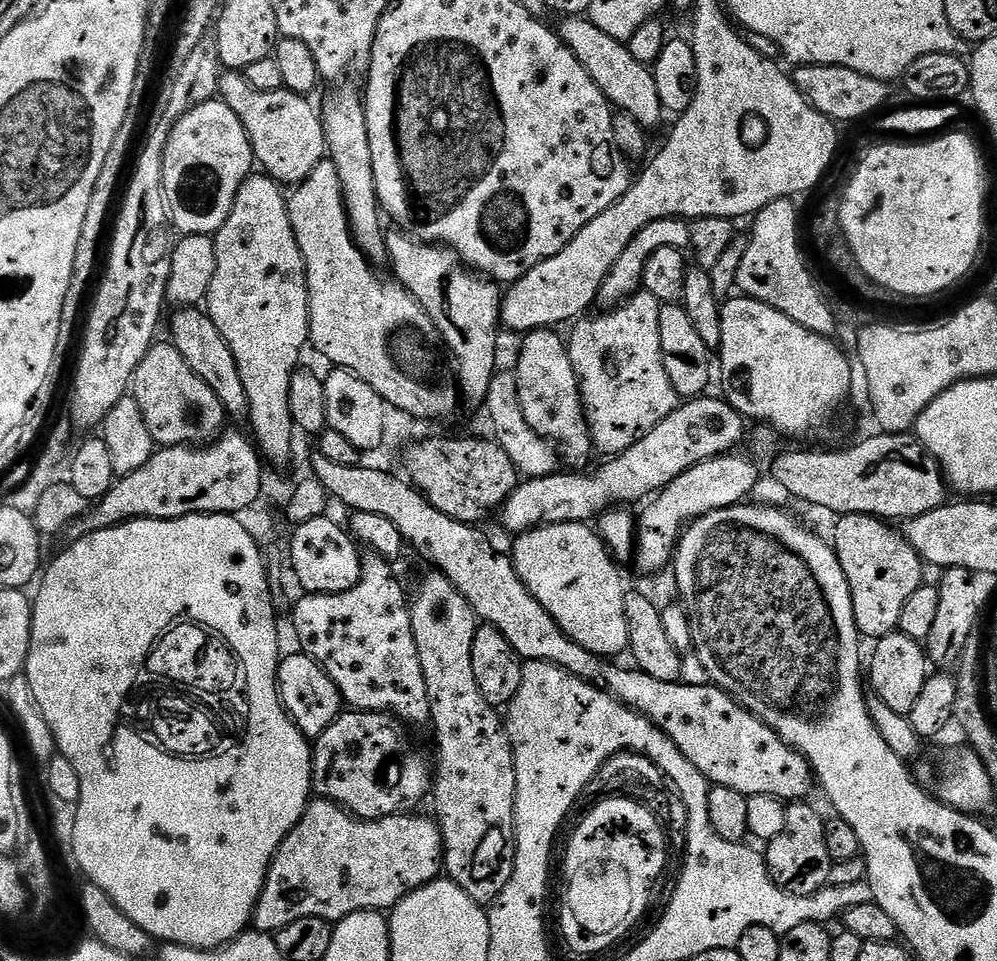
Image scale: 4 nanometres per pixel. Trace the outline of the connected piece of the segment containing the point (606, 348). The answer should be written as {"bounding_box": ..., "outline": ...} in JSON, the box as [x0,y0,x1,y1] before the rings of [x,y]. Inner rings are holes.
{"bounding_box":[567,290,678,457],"outline":[[[641,290],[628,297],[623,304],[605,311],[605,316],[596,316],[593,320],[581,319],[575,325],[577,328],[573,330],[572,337],[567,337],[568,353],[580,379],[584,418],[592,431],[592,447],[597,453],[605,452],[605,457],[618,456],[634,446],[636,440],[641,440],[647,432],[654,430],[654,426],[658,426],[658,422],[662,422],[662,418],[678,406],[678,397],[674,386],[670,386],[670,377],[666,374],[662,358],[662,338],[658,334],[660,306],[660,301]]]}

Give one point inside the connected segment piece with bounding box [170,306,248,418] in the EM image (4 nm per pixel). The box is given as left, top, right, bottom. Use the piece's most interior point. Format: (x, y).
(194, 334)

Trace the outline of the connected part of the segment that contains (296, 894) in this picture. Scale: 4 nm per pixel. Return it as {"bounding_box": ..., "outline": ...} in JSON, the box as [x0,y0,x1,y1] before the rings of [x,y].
{"bounding_box":[252,799,444,934],"outline":[[[313,799],[302,814],[298,826],[294,826],[294,830],[290,830],[290,834],[286,834],[282,846],[274,854],[272,865],[268,867],[268,877],[262,886],[262,894],[258,898],[256,909],[252,915],[252,924],[254,925],[255,931],[275,934],[286,926],[290,926],[290,922],[298,922],[298,918],[322,918],[329,922],[335,922],[355,912],[391,910],[395,908],[399,900],[406,898],[414,890],[426,886],[431,880],[437,879],[442,872],[444,834],[440,831],[439,823],[435,819],[429,818],[427,820],[424,816],[416,815],[420,814],[401,814],[399,816],[378,818],[377,820],[362,820],[360,817],[352,815],[341,804],[335,804],[333,800]]]}

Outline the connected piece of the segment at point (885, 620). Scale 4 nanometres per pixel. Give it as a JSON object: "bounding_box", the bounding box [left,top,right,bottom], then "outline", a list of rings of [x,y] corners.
{"bounding_box":[830,514,925,638],"outline":[[[850,514],[839,517],[835,522],[837,523],[836,533],[830,536],[830,543],[836,550],[836,557],[846,574],[846,582],[850,586],[850,594],[854,602],[856,628],[860,631],[861,637],[864,638],[888,636],[891,632],[899,629],[902,606],[906,606],[910,594],[914,594],[914,590],[918,590],[925,579],[925,565],[922,563],[922,558],[912,549],[910,542],[905,540],[897,529],[896,532],[892,529],[895,527],[891,523],[877,520],[875,516]]]}

